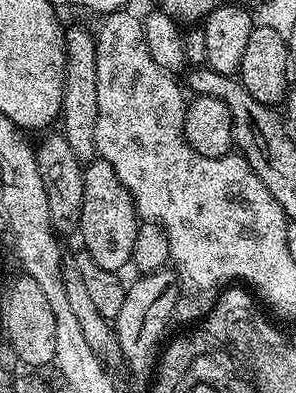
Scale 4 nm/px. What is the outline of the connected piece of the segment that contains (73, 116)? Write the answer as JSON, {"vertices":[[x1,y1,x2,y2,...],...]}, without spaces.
{"vertices":[[65,27,65,76,63,101,59,124,60,132,75,153,75,157,88,161,97,155,95,145,95,117,99,117,99,93,95,93,95,49,97,40,92,30,85,27]]}

